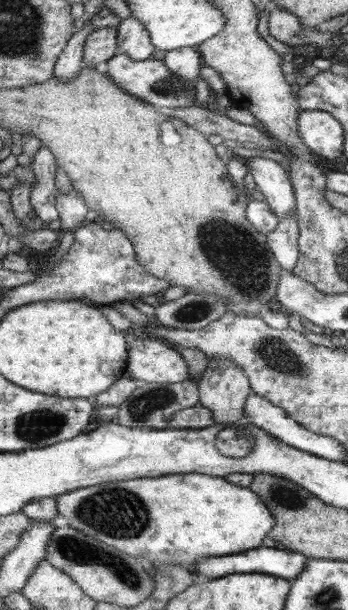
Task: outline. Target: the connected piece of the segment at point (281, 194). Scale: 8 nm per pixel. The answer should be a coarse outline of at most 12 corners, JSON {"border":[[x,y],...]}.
{"border":[[243,161],[277,216],[295,213],[295,185],[286,163]]}

